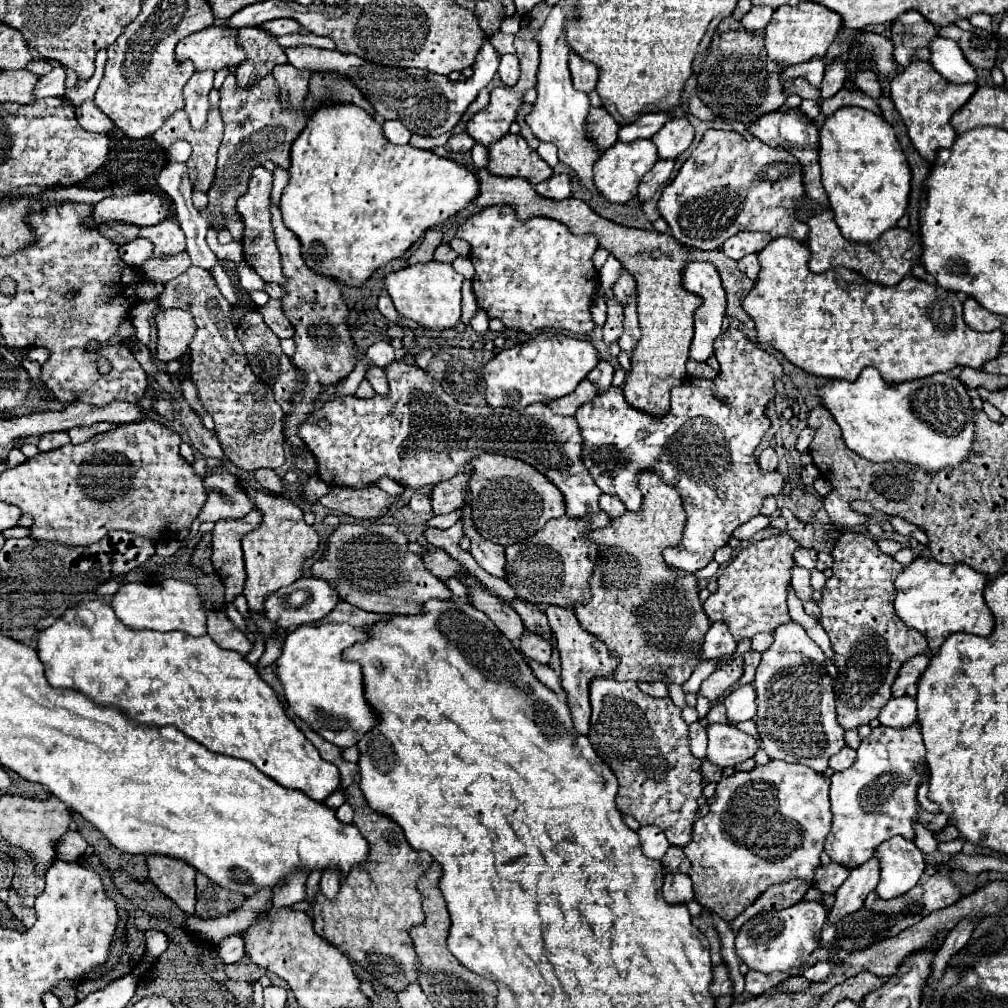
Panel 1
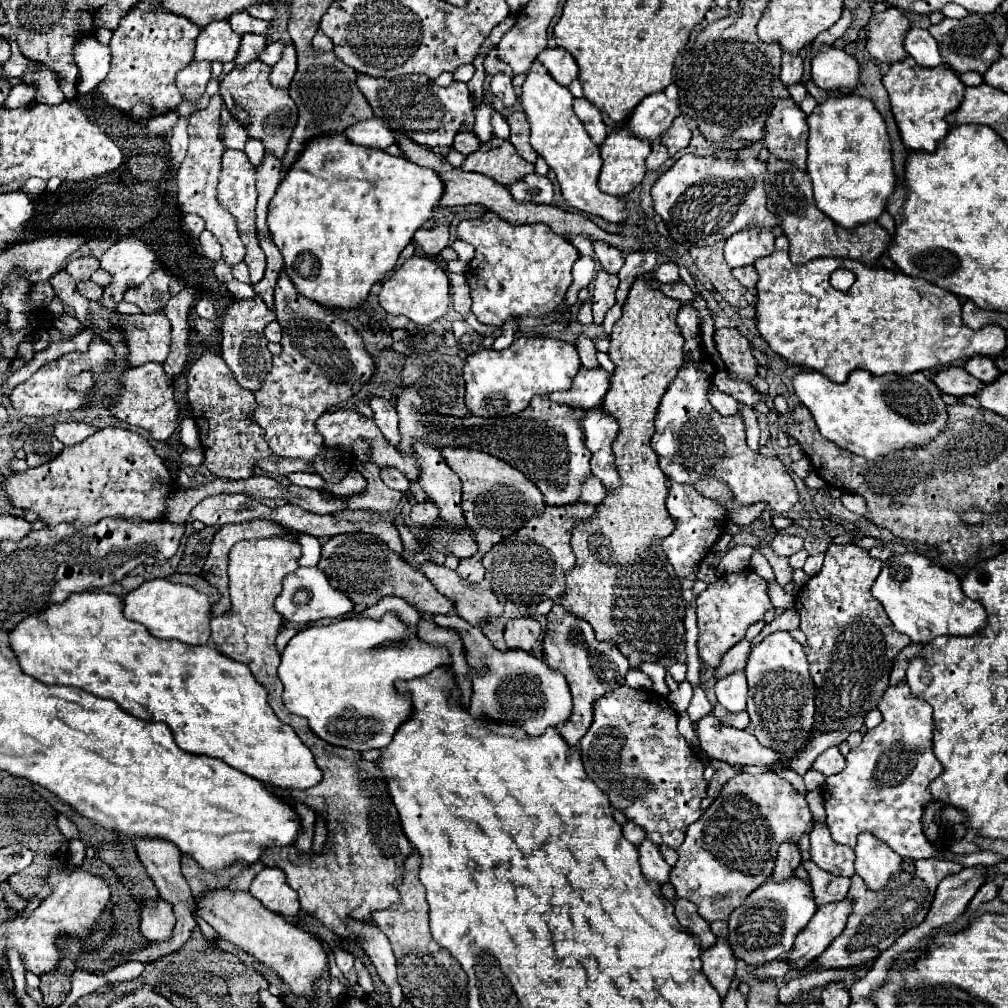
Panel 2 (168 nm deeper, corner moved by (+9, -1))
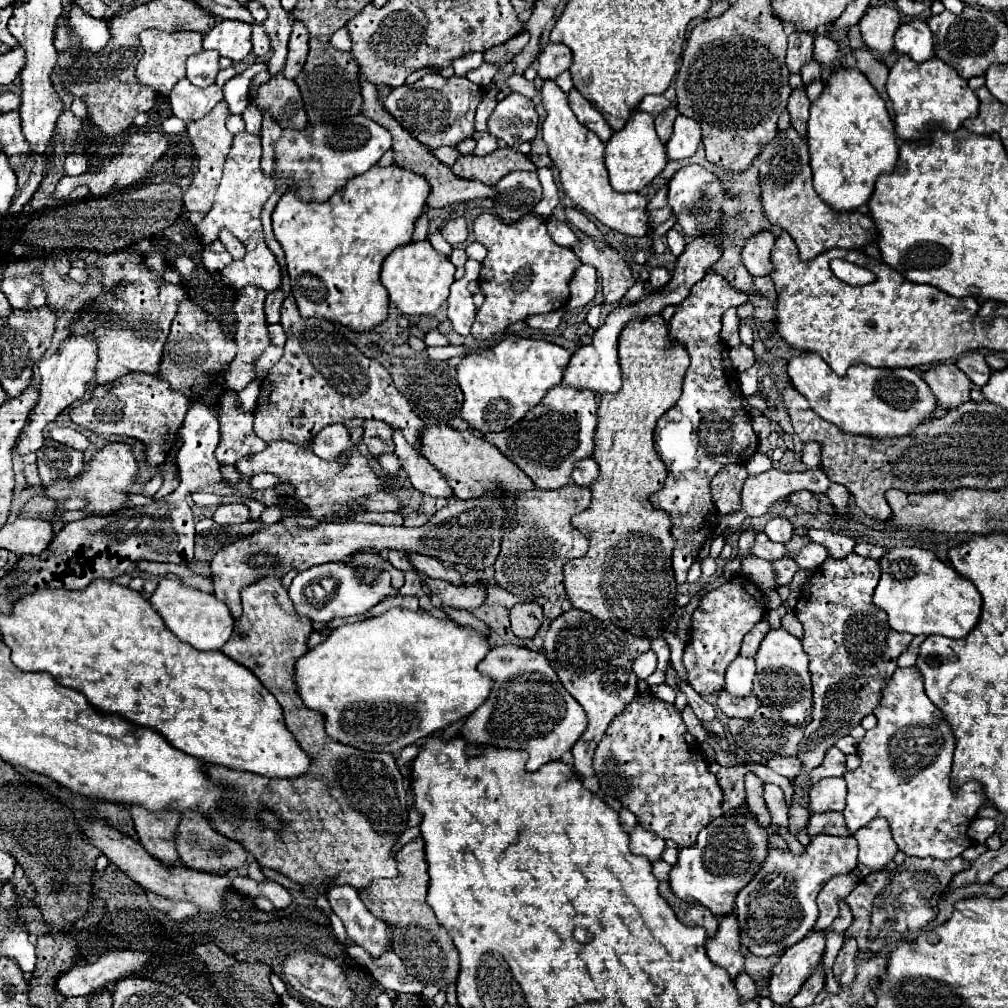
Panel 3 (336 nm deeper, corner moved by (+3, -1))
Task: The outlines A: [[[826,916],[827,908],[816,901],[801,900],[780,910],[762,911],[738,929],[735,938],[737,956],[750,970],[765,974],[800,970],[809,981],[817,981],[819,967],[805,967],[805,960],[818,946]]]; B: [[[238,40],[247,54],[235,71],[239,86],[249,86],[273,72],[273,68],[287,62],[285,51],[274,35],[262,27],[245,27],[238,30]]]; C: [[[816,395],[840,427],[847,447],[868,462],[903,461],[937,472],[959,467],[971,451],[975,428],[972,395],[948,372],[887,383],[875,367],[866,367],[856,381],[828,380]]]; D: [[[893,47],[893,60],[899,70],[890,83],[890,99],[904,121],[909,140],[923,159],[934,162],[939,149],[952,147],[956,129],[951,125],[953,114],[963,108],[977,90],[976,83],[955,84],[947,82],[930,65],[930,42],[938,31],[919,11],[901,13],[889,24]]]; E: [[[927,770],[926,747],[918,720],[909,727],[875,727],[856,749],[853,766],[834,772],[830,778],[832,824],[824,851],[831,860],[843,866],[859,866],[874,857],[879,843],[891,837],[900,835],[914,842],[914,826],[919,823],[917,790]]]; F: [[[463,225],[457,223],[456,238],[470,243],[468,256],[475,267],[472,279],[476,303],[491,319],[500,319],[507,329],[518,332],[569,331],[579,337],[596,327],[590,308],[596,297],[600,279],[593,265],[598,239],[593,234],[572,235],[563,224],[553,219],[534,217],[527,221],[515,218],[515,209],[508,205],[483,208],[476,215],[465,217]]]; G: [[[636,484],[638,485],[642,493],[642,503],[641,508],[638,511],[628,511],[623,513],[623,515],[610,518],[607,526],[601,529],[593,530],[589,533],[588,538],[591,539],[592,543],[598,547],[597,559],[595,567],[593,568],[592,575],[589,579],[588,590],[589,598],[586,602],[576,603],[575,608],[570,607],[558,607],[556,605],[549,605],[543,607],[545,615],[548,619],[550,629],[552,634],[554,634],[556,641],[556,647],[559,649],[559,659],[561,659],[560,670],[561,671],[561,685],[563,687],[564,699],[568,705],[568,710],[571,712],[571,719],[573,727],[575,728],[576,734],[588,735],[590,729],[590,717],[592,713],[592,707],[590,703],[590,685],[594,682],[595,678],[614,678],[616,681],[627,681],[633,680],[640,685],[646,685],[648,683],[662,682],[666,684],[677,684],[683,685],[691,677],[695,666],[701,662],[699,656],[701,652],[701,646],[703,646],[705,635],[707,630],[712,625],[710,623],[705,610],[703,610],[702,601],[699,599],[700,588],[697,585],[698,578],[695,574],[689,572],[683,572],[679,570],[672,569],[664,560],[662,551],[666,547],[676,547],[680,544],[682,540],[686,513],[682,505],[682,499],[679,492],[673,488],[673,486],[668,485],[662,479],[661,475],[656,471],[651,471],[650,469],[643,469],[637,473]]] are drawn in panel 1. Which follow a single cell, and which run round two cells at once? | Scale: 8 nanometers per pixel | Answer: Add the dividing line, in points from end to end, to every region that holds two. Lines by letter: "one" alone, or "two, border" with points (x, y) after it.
A: one
B: one
C: one
D: two, border (927, 62), (914, 57), (899, 69)
E: one
F: one
G: two, border (573, 609), (578, 622), (592, 634), (595, 634), (618, 660), (613, 674), (614, 677)

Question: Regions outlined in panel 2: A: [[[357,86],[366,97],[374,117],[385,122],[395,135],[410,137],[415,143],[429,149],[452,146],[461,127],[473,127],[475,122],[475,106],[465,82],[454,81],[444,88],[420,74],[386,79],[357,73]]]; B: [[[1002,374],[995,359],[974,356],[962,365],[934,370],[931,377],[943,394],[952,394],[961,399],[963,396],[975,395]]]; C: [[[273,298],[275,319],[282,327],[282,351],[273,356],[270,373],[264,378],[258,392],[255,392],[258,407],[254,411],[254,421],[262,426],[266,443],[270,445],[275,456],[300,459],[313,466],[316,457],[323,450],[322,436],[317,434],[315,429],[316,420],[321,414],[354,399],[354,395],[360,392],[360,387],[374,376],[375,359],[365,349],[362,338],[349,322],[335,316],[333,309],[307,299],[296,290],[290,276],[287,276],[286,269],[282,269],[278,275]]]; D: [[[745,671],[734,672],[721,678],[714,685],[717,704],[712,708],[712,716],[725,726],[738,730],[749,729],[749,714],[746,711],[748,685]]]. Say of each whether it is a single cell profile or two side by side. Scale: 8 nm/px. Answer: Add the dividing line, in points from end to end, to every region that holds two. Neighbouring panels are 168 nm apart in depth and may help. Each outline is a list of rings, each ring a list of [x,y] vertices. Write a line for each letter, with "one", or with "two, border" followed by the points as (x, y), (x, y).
A: one
B: two, border (962, 365), (970, 374), (985, 384)
C: one
D: two, border (718, 703), (728, 711), (744, 712)

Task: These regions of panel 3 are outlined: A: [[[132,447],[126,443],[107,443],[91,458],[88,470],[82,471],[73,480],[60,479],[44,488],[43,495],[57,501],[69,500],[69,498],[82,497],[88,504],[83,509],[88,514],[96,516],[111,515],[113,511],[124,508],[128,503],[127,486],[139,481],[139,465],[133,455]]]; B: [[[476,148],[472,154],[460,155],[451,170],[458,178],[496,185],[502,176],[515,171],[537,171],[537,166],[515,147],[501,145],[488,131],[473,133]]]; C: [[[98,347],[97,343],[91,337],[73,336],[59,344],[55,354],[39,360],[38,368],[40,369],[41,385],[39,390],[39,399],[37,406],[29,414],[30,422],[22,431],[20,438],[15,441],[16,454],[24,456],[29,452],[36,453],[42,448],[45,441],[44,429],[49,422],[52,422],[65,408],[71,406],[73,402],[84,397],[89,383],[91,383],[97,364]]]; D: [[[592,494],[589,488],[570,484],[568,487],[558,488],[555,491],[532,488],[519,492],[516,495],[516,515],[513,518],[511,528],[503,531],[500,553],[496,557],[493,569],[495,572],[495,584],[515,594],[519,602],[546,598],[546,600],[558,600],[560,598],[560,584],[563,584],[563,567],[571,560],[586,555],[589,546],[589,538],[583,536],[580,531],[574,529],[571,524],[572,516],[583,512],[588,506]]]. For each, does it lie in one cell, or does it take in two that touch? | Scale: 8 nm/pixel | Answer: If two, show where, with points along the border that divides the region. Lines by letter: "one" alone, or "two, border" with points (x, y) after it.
A: one
B: two, border (501, 145), (485, 155), (479, 156), (472, 153)
C: one
D: one

